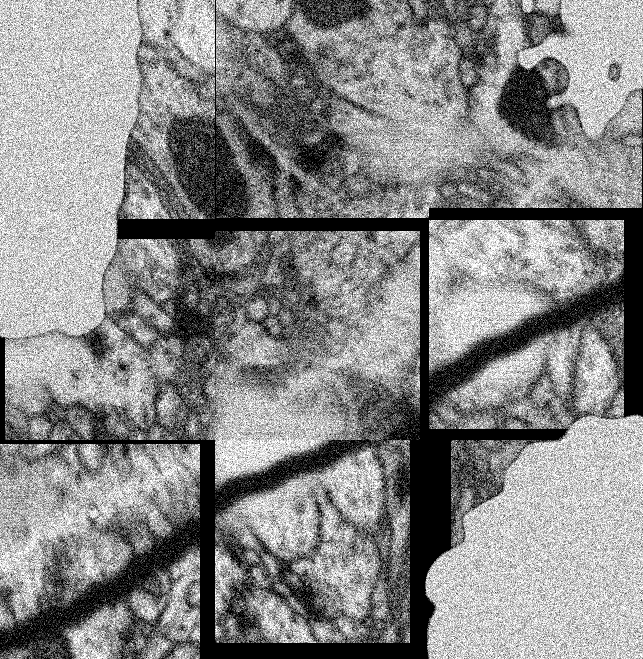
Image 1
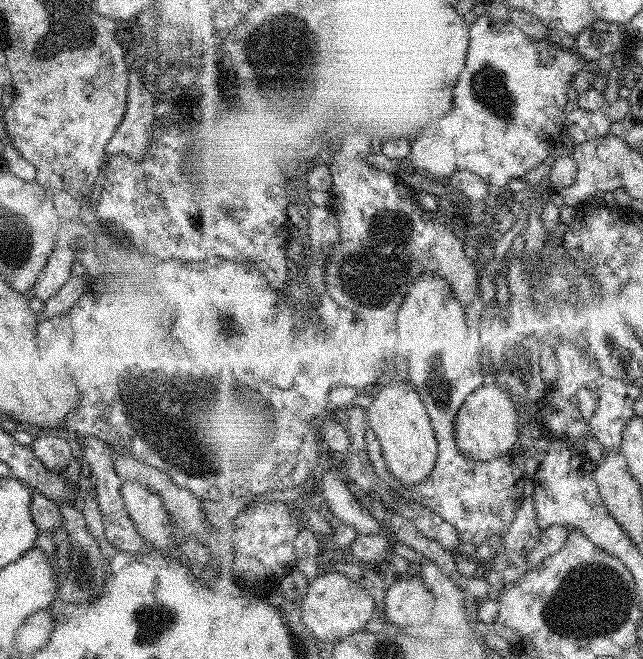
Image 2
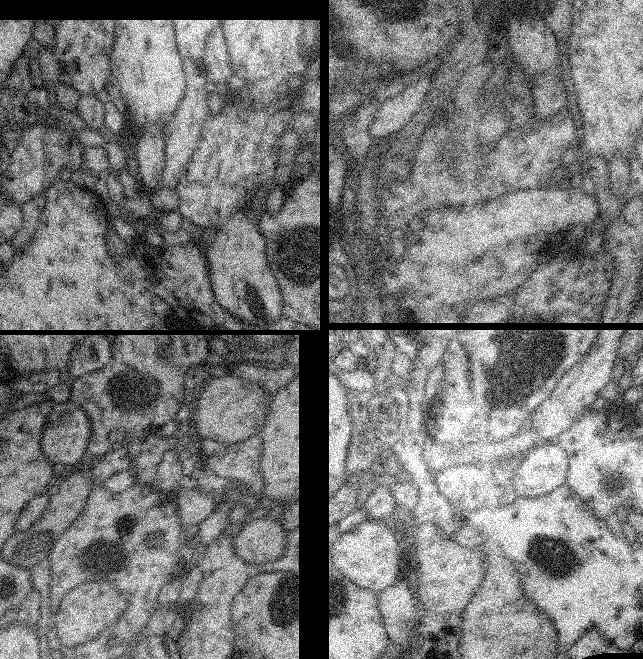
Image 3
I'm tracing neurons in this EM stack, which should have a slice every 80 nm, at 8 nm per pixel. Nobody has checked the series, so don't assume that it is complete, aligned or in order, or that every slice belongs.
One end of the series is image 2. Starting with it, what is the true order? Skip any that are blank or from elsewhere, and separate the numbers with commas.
2, 1, 3

